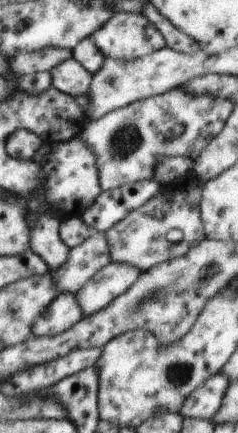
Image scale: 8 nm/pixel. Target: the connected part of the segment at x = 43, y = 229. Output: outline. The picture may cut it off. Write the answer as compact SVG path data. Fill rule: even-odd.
M27 215L30 249L51 269L59 269L69 257L70 248L59 237L60 222L51 215Z

